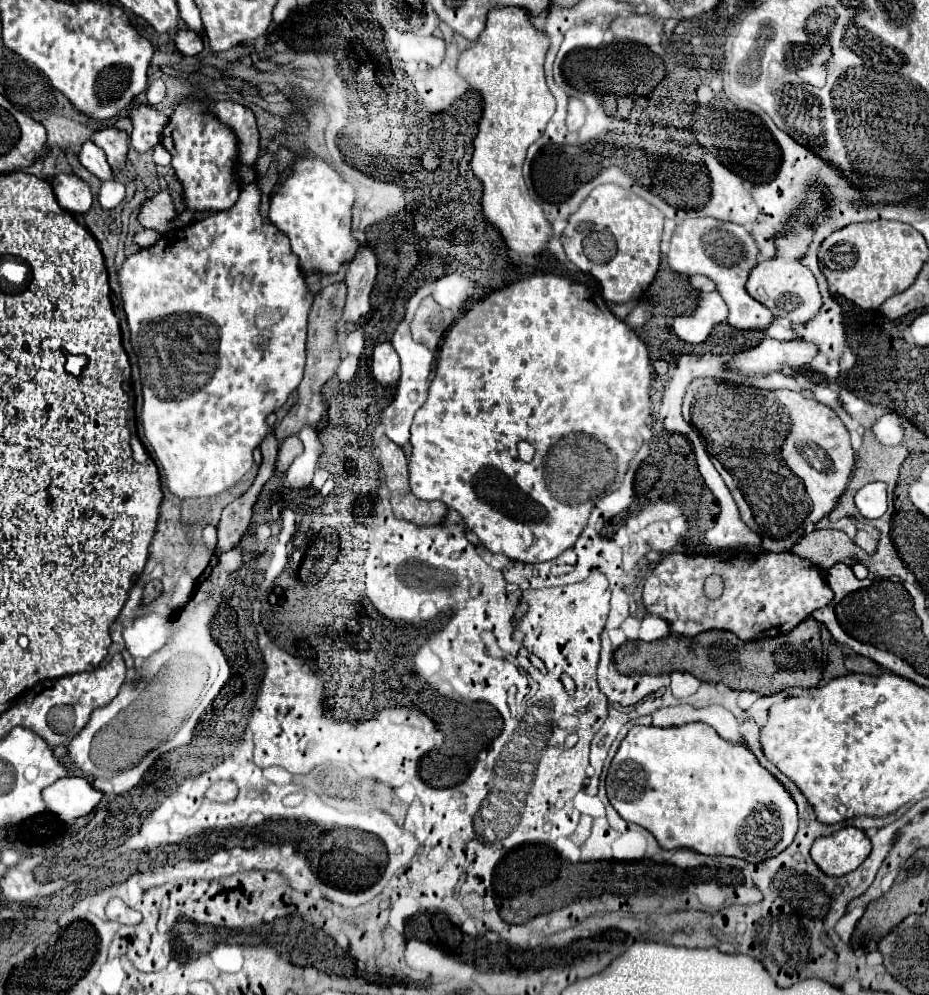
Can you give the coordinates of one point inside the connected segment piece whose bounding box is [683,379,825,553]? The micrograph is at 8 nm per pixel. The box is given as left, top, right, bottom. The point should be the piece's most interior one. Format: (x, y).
(744, 429)

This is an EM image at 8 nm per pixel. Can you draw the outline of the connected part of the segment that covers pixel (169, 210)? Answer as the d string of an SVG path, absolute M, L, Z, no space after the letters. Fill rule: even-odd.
M159 191L155 197L143 201L137 221L147 229L157 229L159 233L167 233L173 229L173 217L175 217L175 205L167 191Z

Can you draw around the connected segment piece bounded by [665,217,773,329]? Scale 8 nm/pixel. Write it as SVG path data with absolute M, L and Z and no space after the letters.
M695 217L695 219L685 219L681 225L677 225L669 251L667 251L667 265L675 273L687 273L687 275L705 275L711 281L715 281L717 291L725 299L729 307L729 323L737 329L765 329L773 321L773 313L753 299L747 289L747 277L751 269L751 251L757 251L757 245L753 249L755 241L751 239L749 233L741 235L733 231L729 223L723 223L713 217Z

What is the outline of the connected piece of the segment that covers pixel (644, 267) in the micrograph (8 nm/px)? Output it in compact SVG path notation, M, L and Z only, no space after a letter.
M599 185L585 199L585 203L571 215L567 227L573 227L573 231L585 231L585 235L581 235L581 255L585 255L589 263L593 263L593 267L589 267L589 273L599 279L603 299L607 303L623 305L633 299L639 299L647 291L647 287L653 283L659 261L661 261L659 243L663 233L663 213L657 207L653 207L649 201L641 199L639 195L619 185Z

